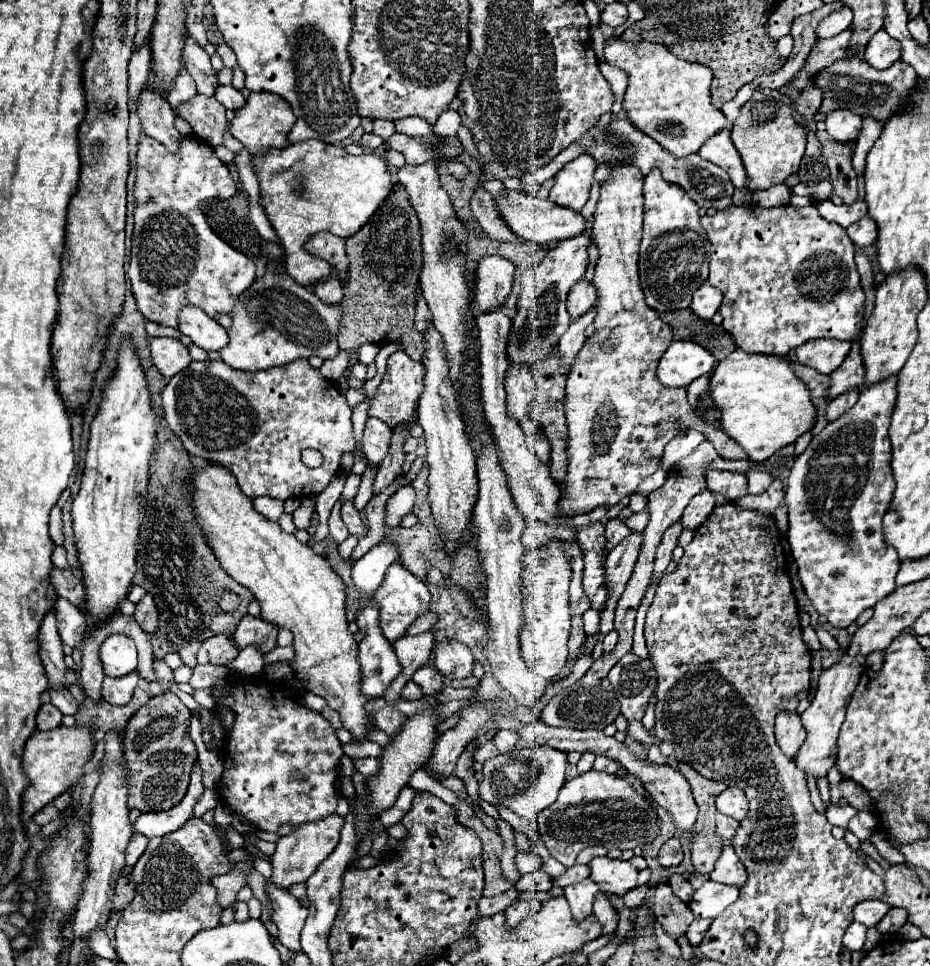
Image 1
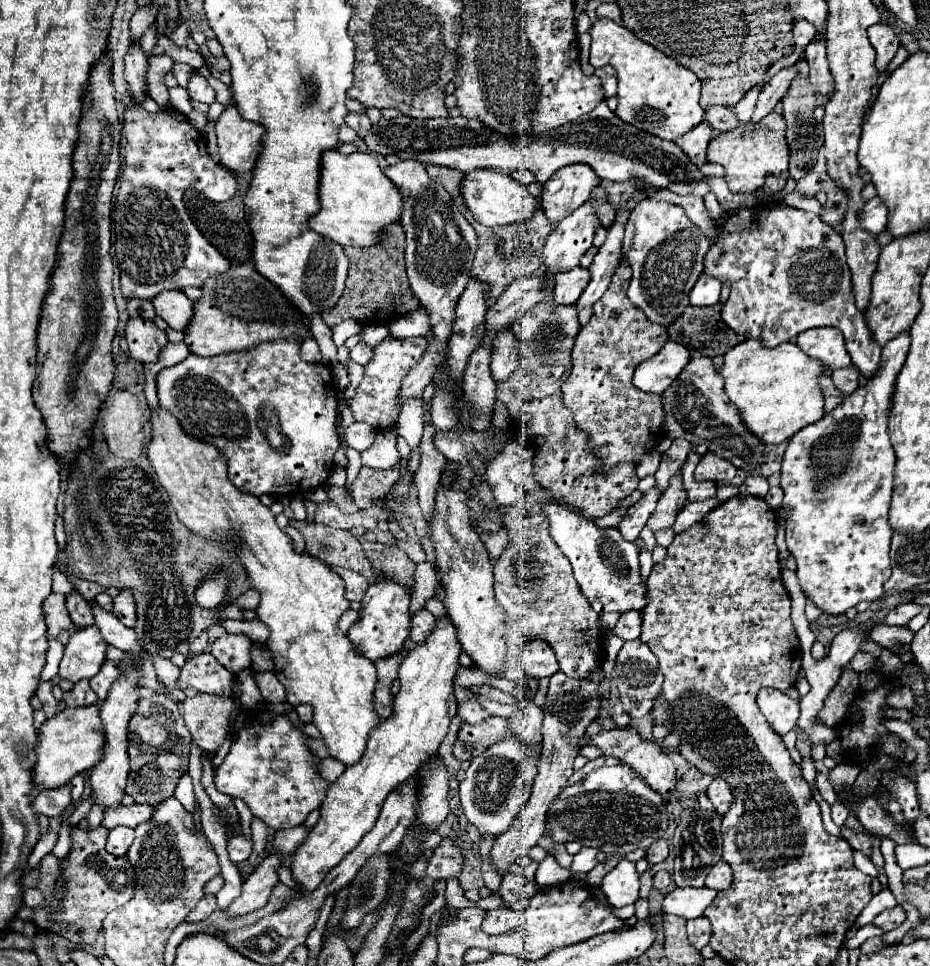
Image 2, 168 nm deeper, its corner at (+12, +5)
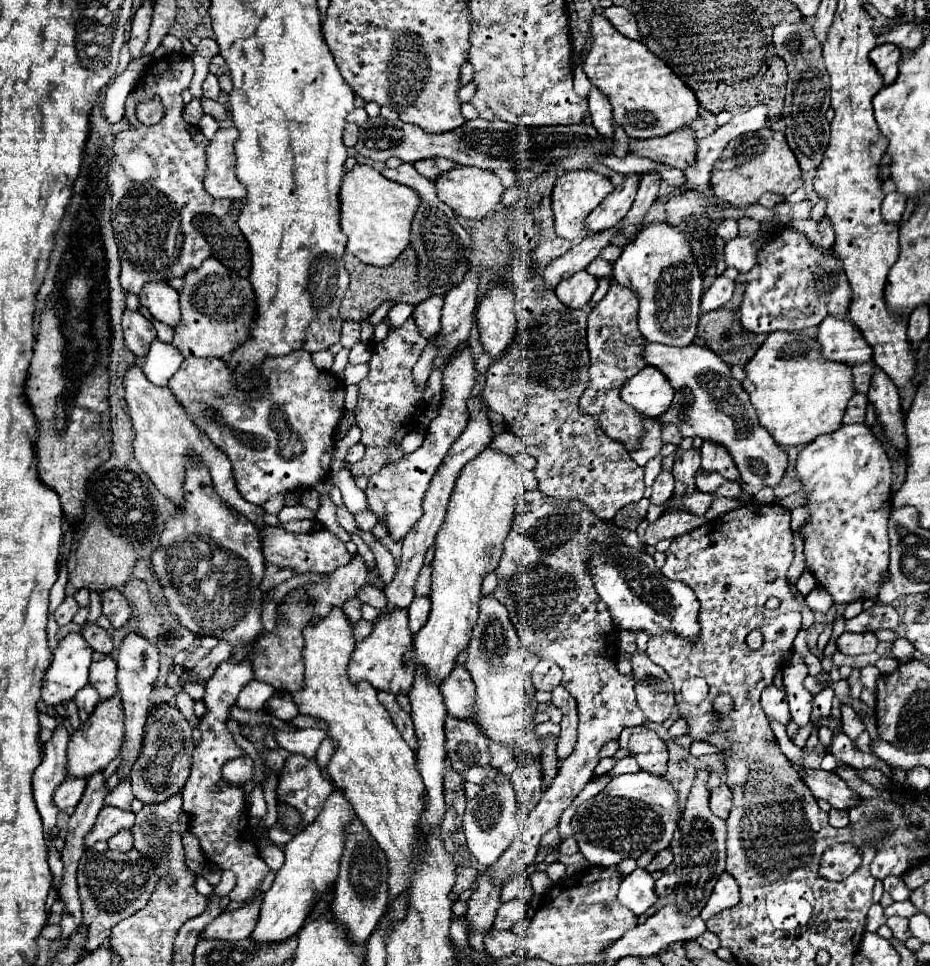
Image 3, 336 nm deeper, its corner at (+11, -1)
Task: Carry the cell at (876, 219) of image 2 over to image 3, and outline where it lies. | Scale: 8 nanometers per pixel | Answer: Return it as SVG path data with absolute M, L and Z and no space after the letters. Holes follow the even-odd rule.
M896 192L888 194L882 202L882 218L888 224L898 224L902 218L902 212L906 208L906 202L902 200L902 196L898 196Z

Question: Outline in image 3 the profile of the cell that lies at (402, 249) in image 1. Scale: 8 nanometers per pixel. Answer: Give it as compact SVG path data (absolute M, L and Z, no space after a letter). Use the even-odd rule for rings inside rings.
M410 246L390 266L382 266L382 268L368 266L368 264L362 264L356 256L344 256L344 264L346 264L346 270L354 276L352 276L352 282L346 290L346 296L342 298L342 308L340 308L340 318L342 320L362 322L384 302L392 302L392 304L402 302L402 304L418 306L422 300L426 300L430 296L430 292L426 292L422 288L422 284L418 284L416 254Z

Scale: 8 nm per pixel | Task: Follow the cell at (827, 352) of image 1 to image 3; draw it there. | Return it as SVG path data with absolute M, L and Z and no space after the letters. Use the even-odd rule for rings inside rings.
M830 318L822 320L822 324L818 326L816 342L820 346L820 354L824 360L842 362L848 366L856 366L872 360L870 344L862 340L858 328L854 328L854 324L850 324L848 320L846 324Z

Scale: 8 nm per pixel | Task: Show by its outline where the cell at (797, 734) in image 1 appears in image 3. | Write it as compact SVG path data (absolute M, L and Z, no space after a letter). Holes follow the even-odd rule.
M776 686L764 688L762 698L760 698L760 704L762 704L764 714L766 714L770 720L778 720L782 726L788 726L788 722L792 720L786 694L784 694L782 690L778 690Z

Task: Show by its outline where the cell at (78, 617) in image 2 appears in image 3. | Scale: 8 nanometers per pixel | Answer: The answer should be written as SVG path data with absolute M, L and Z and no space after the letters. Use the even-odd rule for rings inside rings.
M86 622L82 626L82 636L84 640L96 650L96 652L104 652L104 654L110 654L114 650L112 646L112 640L110 636L106 634L104 628L100 628L98 624L92 624L92 622Z

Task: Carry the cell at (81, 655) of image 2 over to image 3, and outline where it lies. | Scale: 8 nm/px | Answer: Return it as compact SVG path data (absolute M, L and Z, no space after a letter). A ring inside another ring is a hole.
M68 634L58 642L42 684L42 700L50 706L72 700L88 684L88 668L94 650L80 634Z

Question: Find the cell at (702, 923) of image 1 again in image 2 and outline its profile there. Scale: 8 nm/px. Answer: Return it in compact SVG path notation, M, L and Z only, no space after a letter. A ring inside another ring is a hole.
M705 916L695 918L695 920L689 920L689 922L687 922L687 934L689 934L689 942L691 942L697 950L701 950L703 946L709 944L709 938L711 938L711 934L713 934L711 922L709 922Z

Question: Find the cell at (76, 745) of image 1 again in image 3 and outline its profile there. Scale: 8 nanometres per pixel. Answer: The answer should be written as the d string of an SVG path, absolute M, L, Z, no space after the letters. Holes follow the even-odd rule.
M118 694L112 700L98 702L94 712L80 728L70 736L68 742L68 766L66 772L72 778L88 778L100 770L104 770L118 754L122 744L122 708L118 704Z

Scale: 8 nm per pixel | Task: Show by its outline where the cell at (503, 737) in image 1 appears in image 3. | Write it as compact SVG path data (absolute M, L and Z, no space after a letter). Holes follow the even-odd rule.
M456 664L454 672L440 688L448 716L470 720L474 718L474 682L464 666Z

